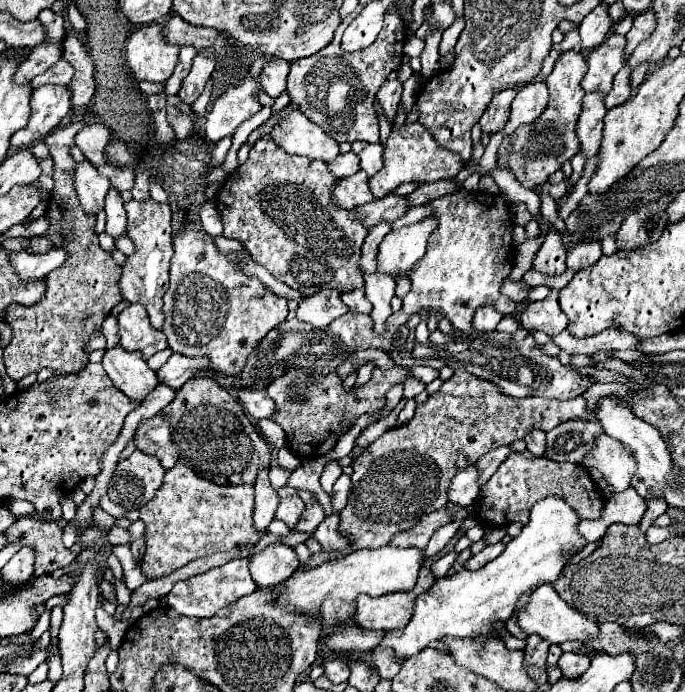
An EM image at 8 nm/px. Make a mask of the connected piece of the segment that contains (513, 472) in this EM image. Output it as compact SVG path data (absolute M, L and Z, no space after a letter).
M524 450L524 452L512 452L508 460L504 460L500 468L494 472L494 476L482 486L474 518L478 520L480 526L488 524L492 528L506 526L512 522L526 525L532 506L544 496L564 496L564 500L568 500L568 504L574 506L574 510L582 518L588 520L600 518L600 512L606 504L604 494L598 490L598 486L590 478L588 468L584 468L582 464L572 464L572 462L558 464L554 460L530 456L530 452Z

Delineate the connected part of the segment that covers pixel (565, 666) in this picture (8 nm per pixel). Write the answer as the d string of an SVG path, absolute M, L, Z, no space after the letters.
M564 652L558 660L558 666L564 676L580 676L580 672L586 672L590 664L590 658L580 652Z

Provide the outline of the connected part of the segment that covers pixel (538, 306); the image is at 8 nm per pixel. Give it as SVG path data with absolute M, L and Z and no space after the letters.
M552 290L546 300L528 304L520 318L522 318L520 320L522 328L526 328L530 332L532 330L542 330L550 336L556 336L568 324L568 318L560 310L560 304L558 304L558 290Z

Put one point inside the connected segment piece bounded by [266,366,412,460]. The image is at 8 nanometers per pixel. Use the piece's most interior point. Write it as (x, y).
(312, 412)

